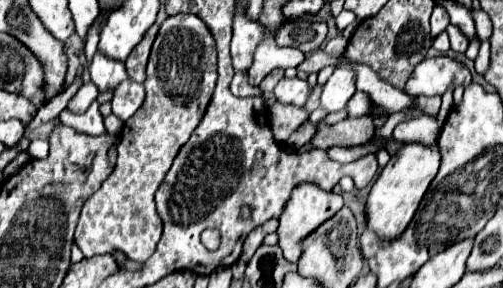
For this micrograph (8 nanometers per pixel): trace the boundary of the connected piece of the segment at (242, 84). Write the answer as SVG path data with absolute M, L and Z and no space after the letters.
M235 72L233 81L231 81L230 84L230 90L233 95L237 97L249 97L249 95L255 95L255 97L263 97L263 99L265 99L265 103L267 103L269 107L275 103L275 97L273 97L273 93L267 93L267 91L263 91L261 87L254 87L249 85L246 72Z

